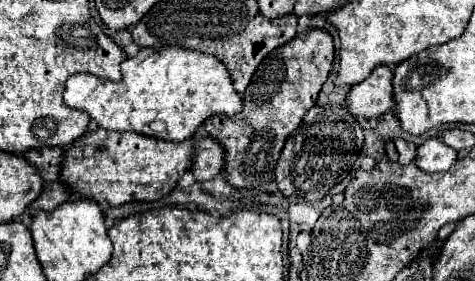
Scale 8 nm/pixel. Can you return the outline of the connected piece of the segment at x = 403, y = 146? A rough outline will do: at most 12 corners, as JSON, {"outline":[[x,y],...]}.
{"outline":[[401,138],[394,141],[398,162],[408,165],[416,157],[417,147]]}

